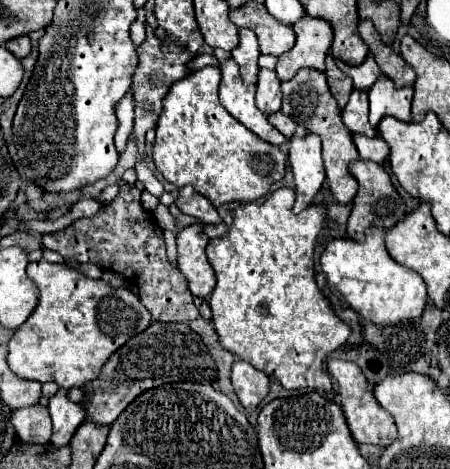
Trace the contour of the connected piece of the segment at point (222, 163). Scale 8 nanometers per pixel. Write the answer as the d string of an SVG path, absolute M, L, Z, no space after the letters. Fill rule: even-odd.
M206 66L172 84L156 126L152 158L170 184L178 188L192 184L194 190L206 196L214 206L226 202L254 202L264 198L272 184L284 178L286 154L280 146L258 138L228 114L218 100L220 78L218 68Z

